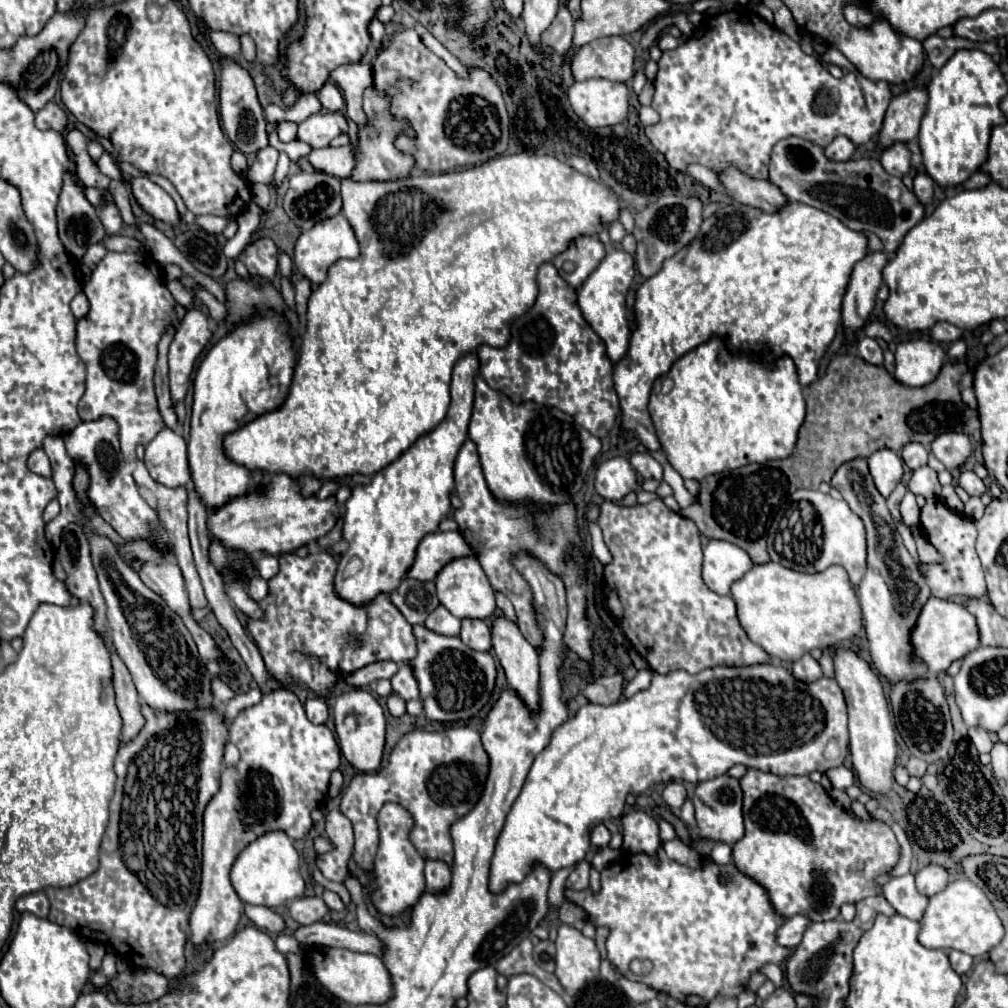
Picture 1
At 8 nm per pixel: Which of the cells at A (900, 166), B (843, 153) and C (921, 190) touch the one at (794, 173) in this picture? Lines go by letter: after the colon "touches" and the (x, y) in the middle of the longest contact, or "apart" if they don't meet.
A: touches (886, 171)
B: touches (832, 159)
C: touches (918, 199)

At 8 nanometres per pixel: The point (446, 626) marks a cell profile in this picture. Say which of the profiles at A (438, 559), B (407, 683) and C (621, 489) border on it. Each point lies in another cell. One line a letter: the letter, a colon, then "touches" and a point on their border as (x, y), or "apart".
A: apart
B: apart
C: apart

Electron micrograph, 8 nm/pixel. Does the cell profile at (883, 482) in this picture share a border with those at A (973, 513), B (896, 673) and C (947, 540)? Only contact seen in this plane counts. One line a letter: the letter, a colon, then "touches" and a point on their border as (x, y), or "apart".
A: apart
B: touches (873, 480)
C: apart

